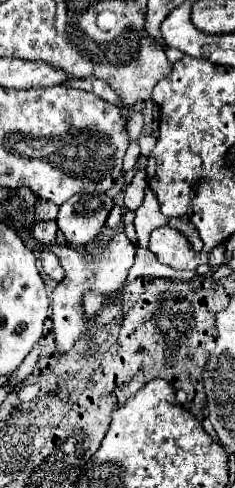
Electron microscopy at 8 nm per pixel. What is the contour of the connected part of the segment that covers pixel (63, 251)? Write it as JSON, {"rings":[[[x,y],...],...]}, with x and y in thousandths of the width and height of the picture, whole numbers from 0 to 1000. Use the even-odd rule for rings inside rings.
{"rings":[[[494,473],[485,486],[468,490],[460,506],[443,510],[443,518],[426,527],[400,527],[400,535],[391,531],[374,535],[366,518],[332,518],[332,514],[306,514],[289,506],[264,506],[264,502],[221,502],[221,506],[187,506],[187,510],[238,518],[255,527],[255,539],[264,539],[272,555],[281,555],[272,576],[221,600],[221,658],[230,658],[230,678],[238,678],[238,732],[264,732],[272,723],[289,723],[315,711],[315,703],[349,691],[357,678],[409,678],[434,666],[451,666],[460,658],[519,645],[519,629],[502,621],[477,621],[477,617],[511,605],[511,588],[528,584],[528,576],[545,568],[545,555],[570,539],[579,510],[570,510],[570,502],[536,486],[528,473]],[[366,592],[451,600],[460,613],[468,613],[417,637],[417,650],[400,658],[409,666],[374,658],[374,650],[357,641],[357,629],[349,629],[349,609],[357,609]]]}

